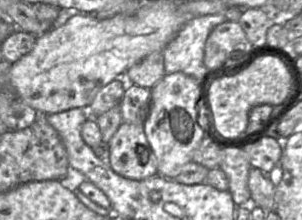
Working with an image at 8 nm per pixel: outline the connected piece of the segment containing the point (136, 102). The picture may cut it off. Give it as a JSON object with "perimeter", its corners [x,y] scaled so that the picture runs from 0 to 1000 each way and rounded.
{"perimeter":[[[424,373],[397,464],[407,555],[477,568],[500,450],[500,405]]]}

